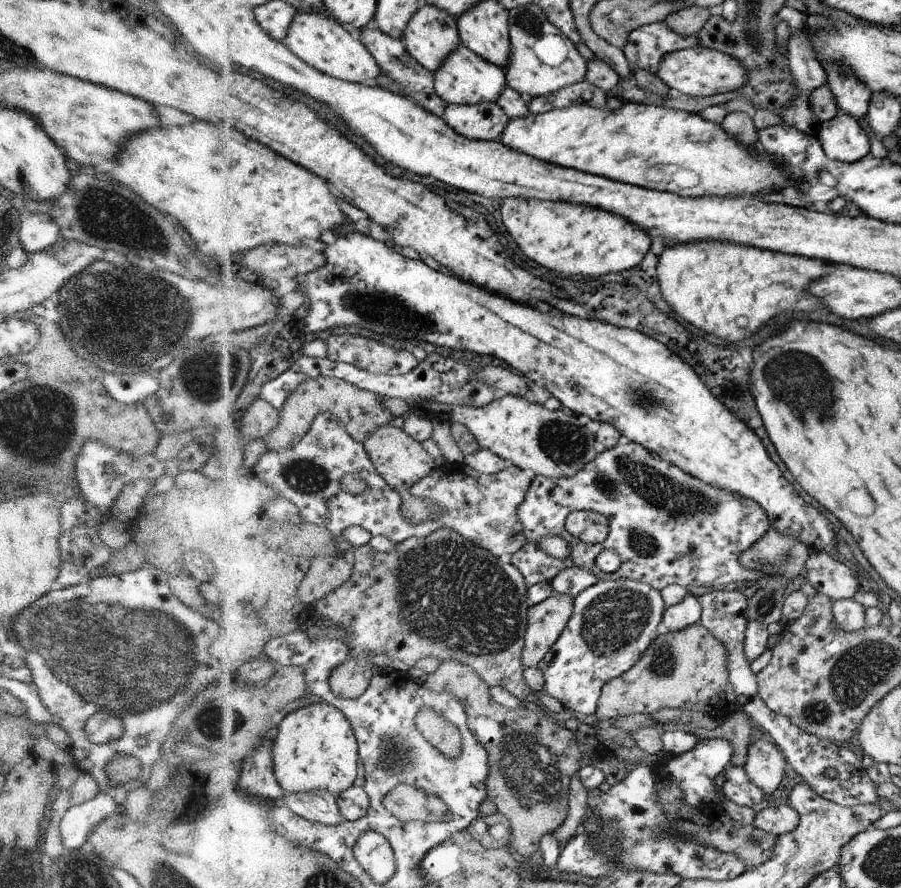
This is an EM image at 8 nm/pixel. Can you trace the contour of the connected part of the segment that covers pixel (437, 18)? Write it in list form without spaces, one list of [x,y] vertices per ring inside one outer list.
[[[426,3],[422,10],[418,10],[409,31],[406,32],[404,40],[409,53],[428,70],[437,73],[446,64],[446,60],[458,52],[458,48],[463,45],[462,32],[458,22],[459,18],[454,17],[448,10],[442,10],[438,6]]]

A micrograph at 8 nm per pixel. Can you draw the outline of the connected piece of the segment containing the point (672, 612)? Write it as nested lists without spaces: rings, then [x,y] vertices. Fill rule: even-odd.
[[[692,594],[674,606],[669,606],[665,610],[664,620],[661,628],[666,632],[676,632],[682,628],[688,628],[692,624],[699,623],[701,618],[700,602]]]

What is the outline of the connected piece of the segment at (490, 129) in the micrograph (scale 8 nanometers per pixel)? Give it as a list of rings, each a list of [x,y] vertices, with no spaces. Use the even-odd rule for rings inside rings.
[[[496,102],[452,104],[447,108],[445,118],[459,134],[478,141],[500,141],[502,130],[506,129],[510,121]]]

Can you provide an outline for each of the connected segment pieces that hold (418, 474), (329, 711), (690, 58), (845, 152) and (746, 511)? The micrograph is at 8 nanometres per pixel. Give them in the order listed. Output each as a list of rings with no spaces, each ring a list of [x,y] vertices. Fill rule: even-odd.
[[[394,423],[382,426],[364,443],[378,472],[386,478],[386,482],[389,482],[394,490],[398,490],[403,496],[406,492],[412,491],[414,484],[419,484],[420,480],[425,480],[438,468],[437,459],[434,459],[434,456],[426,450],[426,446],[422,446],[422,442],[412,438],[404,428]]]
[[[327,701],[295,710],[281,722],[274,737],[275,772],[287,793],[327,790],[340,797],[358,780],[361,746],[350,720]]]
[[[700,45],[664,54],[662,62],[658,64],[656,76],[668,86],[669,90],[675,90],[690,97],[709,98],[718,94],[728,93],[736,88],[742,88],[748,82],[746,68],[732,56],[710,50]]]
[[[848,114],[817,123],[816,138],[830,160],[854,163],[871,153],[866,130]]]
[[[621,442],[614,448],[597,454],[597,458],[575,476],[546,478],[537,475],[529,487],[526,499],[518,506],[517,515],[518,520],[525,526],[528,542],[509,559],[511,564],[521,571],[528,588],[542,582],[551,583],[562,570],[572,566],[590,570],[594,576],[597,576],[598,581],[632,579],[650,584],[658,591],[662,591],[669,585],[686,587],[694,585],[708,588],[742,581],[756,581],[764,576],[764,570],[749,569],[747,563],[738,560],[738,556],[744,550],[749,550],[750,546],[758,542],[771,528],[771,521],[764,508],[754,500],[744,498],[742,494],[734,494],[698,480],[682,471],[680,467],[664,462],[657,455],[652,456],[640,444],[634,442],[632,444]],[[575,511],[595,511],[602,514],[609,523],[609,534],[606,540],[597,544],[586,544],[569,534],[565,522]],[[546,532],[564,538],[570,546],[570,556],[558,560],[542,552],[538,548],[538,542]],[[611,549],[620,556],[620,567],[612,574],[598,571],[594,564],[596,556],[602,550]]]

